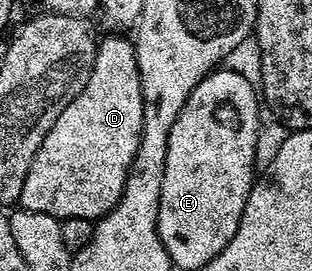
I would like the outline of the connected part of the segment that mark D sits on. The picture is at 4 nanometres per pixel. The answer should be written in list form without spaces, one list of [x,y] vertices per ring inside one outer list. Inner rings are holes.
[[[107,35],[98,42],[89,83],[81,87],[77,99],[57,115],[57,123],[45,135],[18,204],[29,211],[57,218],[89,219],[104,217],[123,195],[127,176],[143,134],[141,75],[137,71],[134,44],[123,35]]]

